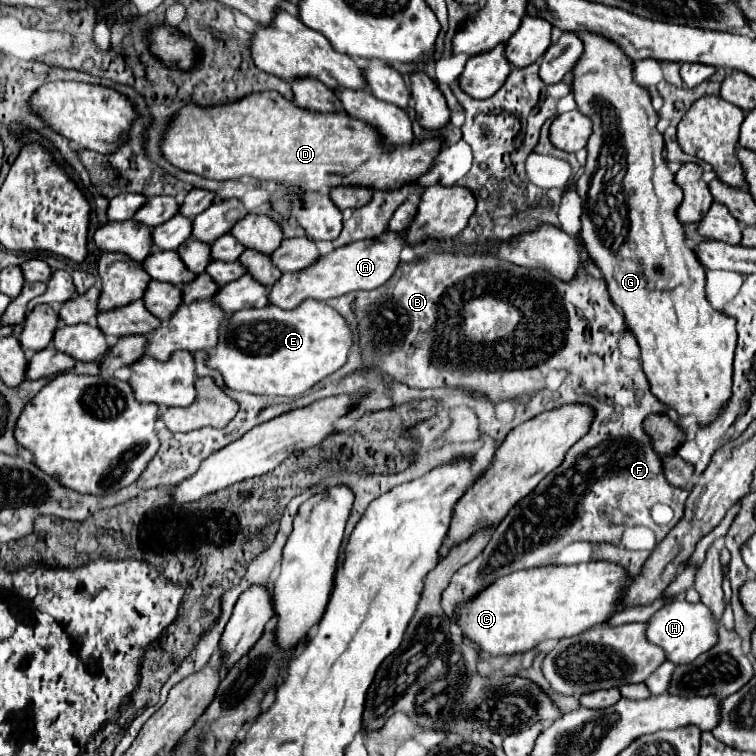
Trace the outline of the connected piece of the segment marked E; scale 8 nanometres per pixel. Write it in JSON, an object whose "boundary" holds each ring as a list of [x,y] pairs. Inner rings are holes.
{"boundary":[[[304,300],[294,310],[276,306],[234,312],[220,328],[220,344],[208,352],[208,366],[224,376],[230,390],[268,396],[300,396],[340,370],[352,348],[352,330],[344,316],[318,300]]]}

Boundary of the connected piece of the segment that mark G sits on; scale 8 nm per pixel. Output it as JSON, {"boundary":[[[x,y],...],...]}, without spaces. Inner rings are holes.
{"boundary":[[[584,32],[584,34],[578,34],[578,38],[584,42],[584,52],[582,56],[578,58],[578,62],[574,64],[572,68],[572,94],[576,96],[576,104],[578,104],[578,110],[588,116],[594,124],[594,132],[588,140],[588,162],[584,166],[584,174],[580,176],[578,184],[576,184],[576,190],[582,198],[582,240],[586,242],[586,248],[588,248],[588,254],[596,260],[598,268],[602,270],[604,274],[604,280],[608,284],[608,292],[610,292],[610,298],[616,306],[620,306],[624,318],[626,318],[626,324],[628,328],[632,330],[632,334],[636,336],[638,340],[638,346],[640,346],[640,360],[642,360],[642,368],[644,368],[644,374],[650,382],[650,388],[652,388],[652,394],[664,402],[668,408],[680,412],[680,414],[694,414],[696,416],[696,422],[700,426],[712,422],[720,408],[728,402],[728,396],[732,392],[732,360],[734,360],[734,350],[736,350],[736,320],[728,314],[722,314],[718,310],[714,310],[710,306],[710,302],[706,300],[706,292],[704,292],[704,286],[706,286],[706,276],[704,276],[704,266],[698,262],[694,250],[690,246],[686,246],[686,234],[684,234],[684,228],[682,228],[682,222],[676,218],[676,210],[678,206],[682,204],[682,188],[674,182],[674,174],[670,172],[670,168],[666,166],[666,160],[662,156],[662,150],[664,150],[664,140],[662,140],[662,134],[656,130],[656,122],[658,122],[658,114],[656,110],[652,108],[650,104],[650,94],[646,88],[638,86],[632,78],[632,60],[622,52],[622,48],[600,36],[600,34],[592,34],[592,32]],[[578,86],[586,86],[584,92],[578,94]]]}

